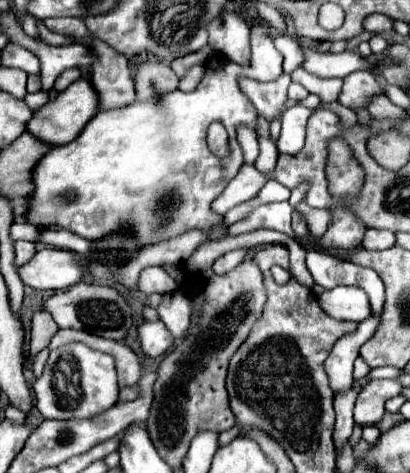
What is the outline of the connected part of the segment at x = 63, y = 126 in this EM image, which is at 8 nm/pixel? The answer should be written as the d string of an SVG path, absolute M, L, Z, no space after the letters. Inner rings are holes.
M78 79L68 89L60 91L58 99L52 99L44 107L36 109L32 119L30 119L30 123L26 125L26 131L30 131L30 135L38 137L38 141L42 141L46 145L66 145L98 113L96 105L98 105L98 97L96 97L96 91L92 89L90 81Z

